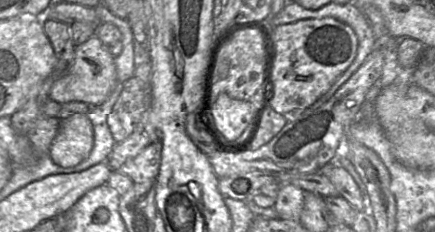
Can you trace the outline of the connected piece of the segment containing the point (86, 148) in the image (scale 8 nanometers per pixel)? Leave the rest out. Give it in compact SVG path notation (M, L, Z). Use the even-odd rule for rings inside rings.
M78 113L62 120L51 145L50 156L63 168L74 167L86 160L94 142L93 125L88 115Z

